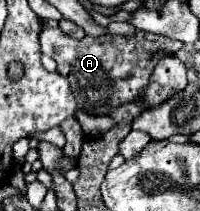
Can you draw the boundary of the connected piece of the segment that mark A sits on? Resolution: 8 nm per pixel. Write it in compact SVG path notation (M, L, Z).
M46 27L40 33L42 53L50 55L58 63L58 73L70 81L76 105L80 111L100 117L110 115L112 109L140 101L148 79L162 57L174 55L184 43L160 37L154 33L136 31L130 37L108 35L108 37L84 37L80 41L64 37L60 29Z

